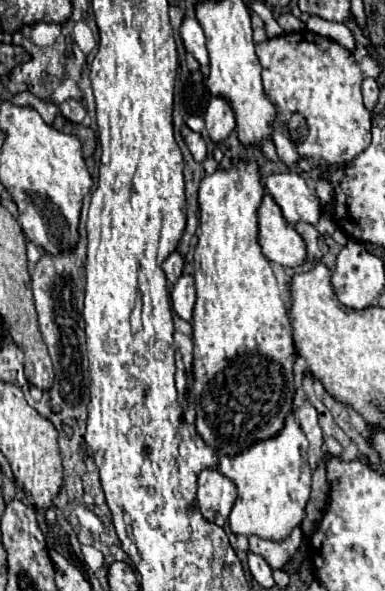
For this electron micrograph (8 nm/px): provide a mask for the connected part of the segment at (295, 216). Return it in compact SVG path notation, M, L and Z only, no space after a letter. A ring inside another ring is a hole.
M272 173L264 179L264 187L282 209L284 219L290 225L306 221L316 225L320 219L318 195L298 173Z

